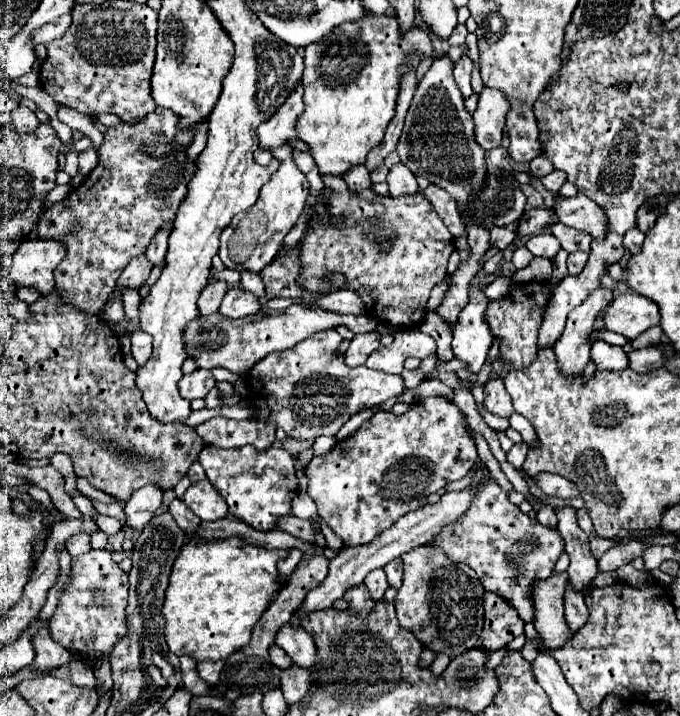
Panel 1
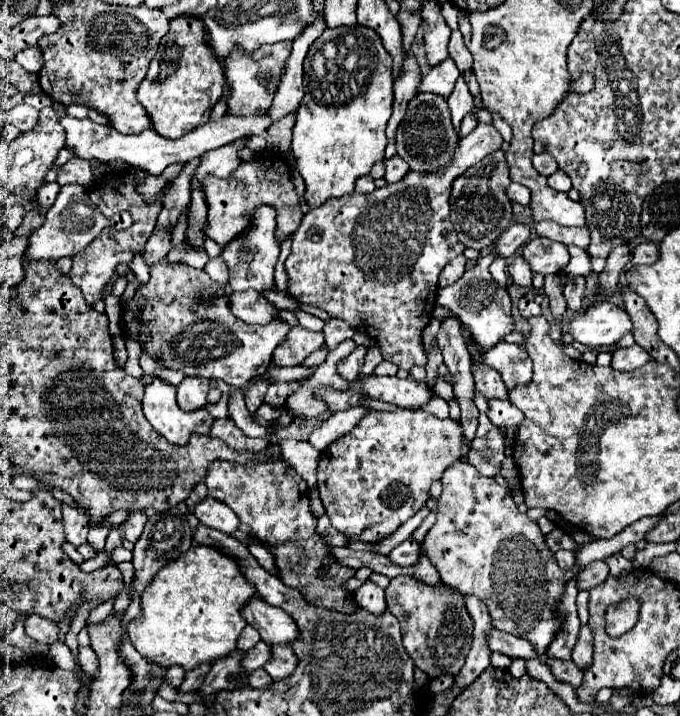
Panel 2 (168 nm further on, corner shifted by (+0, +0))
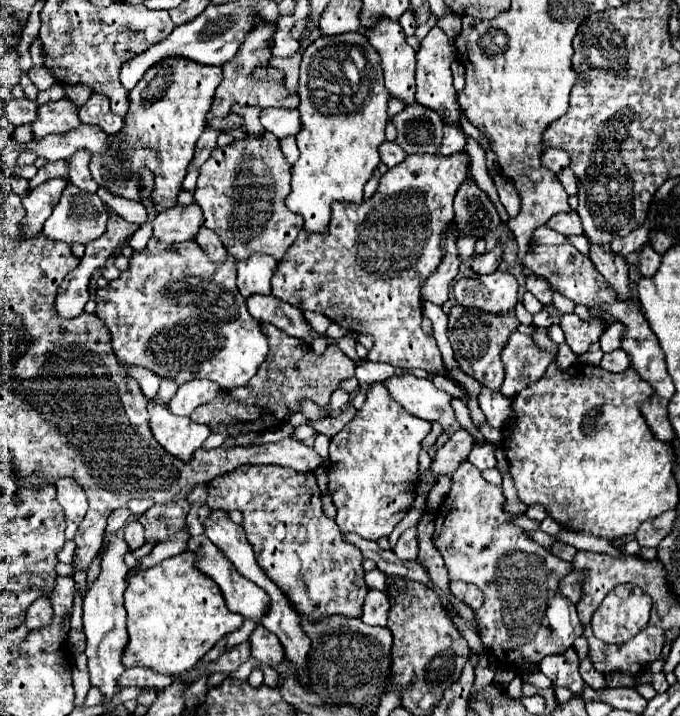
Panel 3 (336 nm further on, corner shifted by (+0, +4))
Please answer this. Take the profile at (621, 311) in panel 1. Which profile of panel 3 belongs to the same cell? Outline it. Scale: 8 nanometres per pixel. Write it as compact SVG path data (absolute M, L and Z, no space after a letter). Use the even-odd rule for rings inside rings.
M564 314L558 324L564 332L566 344L578 356L584 354L592 342L598 342L602 332L604 332L600 316L592 316L592 320L584 322L576 314Z

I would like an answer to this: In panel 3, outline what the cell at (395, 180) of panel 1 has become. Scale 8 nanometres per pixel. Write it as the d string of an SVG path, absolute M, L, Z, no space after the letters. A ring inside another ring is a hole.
M384 140L384 142L380 144L380 160L382 160L388 168L394 168L394 166L400 164L404 158L406 158L406 152L400 150L400 146L398 146L396 142Z

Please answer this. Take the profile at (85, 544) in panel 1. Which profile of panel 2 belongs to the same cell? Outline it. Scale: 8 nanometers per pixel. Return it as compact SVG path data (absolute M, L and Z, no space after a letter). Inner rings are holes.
M62 506L64 512L64 532L66 532L66 540L74 546L86 544L86 534L88 534L88 518L84 518L84 514L80 514L76 508L70 506Z

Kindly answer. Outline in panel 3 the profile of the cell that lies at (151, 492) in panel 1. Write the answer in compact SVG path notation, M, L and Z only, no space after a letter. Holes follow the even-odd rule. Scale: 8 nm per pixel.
M132 520L128 522L128 526L124 528L124 540L128 542L128 550L136 550L144 544L144 528L138 520Z

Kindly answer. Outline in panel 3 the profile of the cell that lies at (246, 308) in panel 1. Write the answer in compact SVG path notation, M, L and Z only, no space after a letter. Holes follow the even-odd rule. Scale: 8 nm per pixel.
M254 294L252 298L246 300L250 314L258 320L258 322L268 322L274 324L276 328L280 328L282 332L286 332L288 336L300 338L304 342L312 342L312 334L310 334L310 324L306 322L304 314L300 308L296 306L288 306L284 302L280 302L278 298L270 296L262 296L262 294Z

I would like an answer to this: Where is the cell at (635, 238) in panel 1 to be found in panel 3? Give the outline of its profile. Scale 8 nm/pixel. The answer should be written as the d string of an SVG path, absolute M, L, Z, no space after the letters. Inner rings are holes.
M644 246L640 250L640 260L638 260L638 268L640 268L642 276L644 278L652 278L656 274L656 270L660 268L660 260L662 260L662 256L656 254L652 250L652 246Z

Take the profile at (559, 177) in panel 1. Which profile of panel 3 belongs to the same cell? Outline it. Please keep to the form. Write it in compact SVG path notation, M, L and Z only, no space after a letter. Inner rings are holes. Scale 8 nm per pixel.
M570 168L558 172L558 178L560 178L564 190L566 190L570 196L574 196L574 194L578 192L578 180L576 180L576 176L574 176L574 172L572 172Z

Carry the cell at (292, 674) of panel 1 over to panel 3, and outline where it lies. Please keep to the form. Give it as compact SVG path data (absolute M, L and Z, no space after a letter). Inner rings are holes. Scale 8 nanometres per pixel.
M258 626L250 634L250 650L254 658L268 666L278 666L284 660L284 650L280 650L280 642L276 642L276 636L264 630L264 626Z

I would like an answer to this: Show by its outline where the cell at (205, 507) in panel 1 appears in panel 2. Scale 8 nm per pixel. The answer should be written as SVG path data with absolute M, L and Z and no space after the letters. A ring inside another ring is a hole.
M206 496L202 502L198 502L194 506L194 516L202 524L206 524L210 528L216 528L224 534L232 534L240 524L236 514L232 514L232 510L228 506L224 506L224 502L220 502L212 496Z

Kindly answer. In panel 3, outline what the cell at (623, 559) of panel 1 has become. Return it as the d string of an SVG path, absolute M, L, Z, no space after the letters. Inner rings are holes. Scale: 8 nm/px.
M570 572L566 578L560 580L560 592L572 600L574 604L580 600L580 594L582 594L582 580L584 580L584 574L582 572Z

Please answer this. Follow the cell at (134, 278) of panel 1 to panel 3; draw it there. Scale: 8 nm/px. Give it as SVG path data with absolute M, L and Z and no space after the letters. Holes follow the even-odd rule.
M194 202L190 206L174 206L152 220L154 236L164 242L186 242L196 238L202 226L202 208Z

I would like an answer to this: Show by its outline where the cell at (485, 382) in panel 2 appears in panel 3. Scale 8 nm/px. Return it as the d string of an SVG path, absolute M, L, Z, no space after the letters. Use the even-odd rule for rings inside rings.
M452 306L448 316L448 338L454 350L454 358L458 362L458 368L478 380L482 386L490 390L500 390L504 382L504 364L502 364L502 350L508 344L508 338L516 328L520 326L520 320L516 318L514 310L508 314L486 314L478 308L464 308L464 306Z

